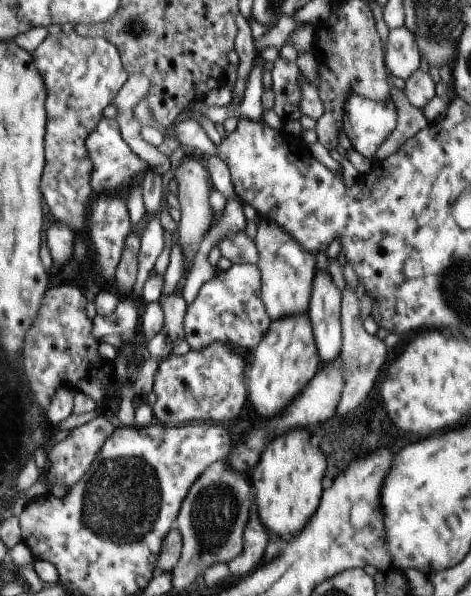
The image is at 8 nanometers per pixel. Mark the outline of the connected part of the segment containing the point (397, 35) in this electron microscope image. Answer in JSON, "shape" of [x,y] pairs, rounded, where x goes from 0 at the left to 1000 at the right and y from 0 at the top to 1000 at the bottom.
{"shape":[[[851,42],[824,50],[815,109],[834,131],[860,134],[879,117],[890,116],[892,87],[881,62]]]}

